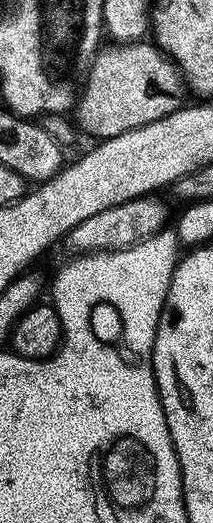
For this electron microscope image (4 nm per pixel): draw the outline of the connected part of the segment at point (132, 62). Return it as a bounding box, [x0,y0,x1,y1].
[74,41,186,140]

